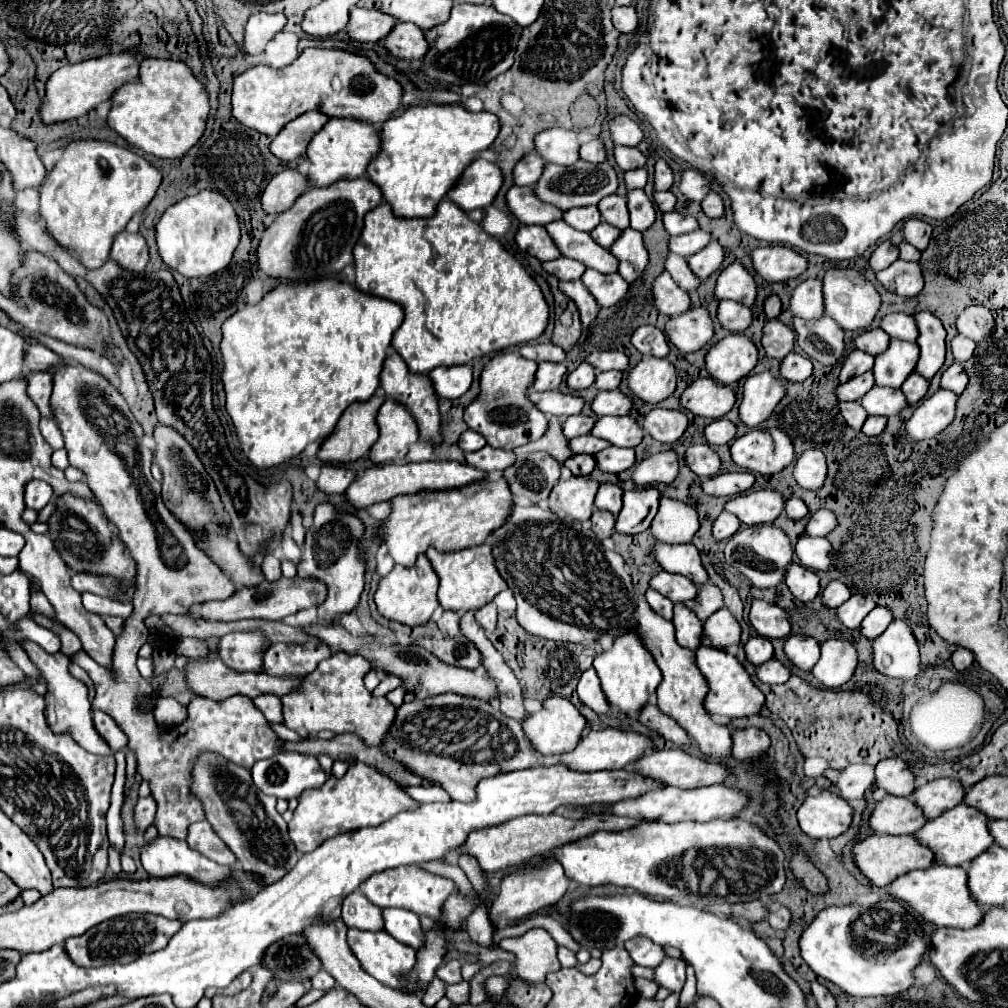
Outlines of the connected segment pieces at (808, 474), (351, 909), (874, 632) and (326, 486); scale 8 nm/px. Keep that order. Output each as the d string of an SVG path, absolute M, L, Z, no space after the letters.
M818 448L804 450L794 464L794 480L806 490L818 490L826 478L826 456Z
M354 890L344 898L342 920L348 928L358 928L358 930L376 932L378 928L384 928L382 910L374 906L364 894L360 894L360 890Z
M878 606L878 608L874 608L874 610L862 620L862 624L860 624L860 634L866 636L868 640L874 640L874 638L878 638L878 636L888 628L890 622L892 622L890 610Z
M322 466L320 478L316 480L318 490L324 494L342 494L350 482L356 478L356 474L348 468L338 468L338 466Z

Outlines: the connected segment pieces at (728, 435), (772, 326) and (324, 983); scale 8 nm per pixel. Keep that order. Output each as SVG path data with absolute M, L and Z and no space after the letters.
M714 420L712 424L708 424L704 428L704 438L708 440L710 446L722 446L722 444L728 444L730 440L734 440L736 436L736 426L730 422L730 420Z
M768 320L762 332L762 348L766 350L768 358L782 360L794 346L794 332L792 328L784 326L780 320Z
M320 970L320 972L318 972L310 982L312 982L312 988L324 990L324 992L326 992L326 990L330 990L330 988L336 984L336 980L334 980L328 972L322 972L322 970Z

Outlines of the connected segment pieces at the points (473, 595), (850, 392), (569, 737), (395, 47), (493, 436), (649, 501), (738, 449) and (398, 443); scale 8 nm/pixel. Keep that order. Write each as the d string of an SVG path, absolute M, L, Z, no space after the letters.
M482 544L474 548L466 548L462 552L450 552L450 554L440 554L440 552L428 552L426 554L434 572L440 578L440 590L438 590L438 602L444 610L454 610L454 612L470 612L486 606L486 602L492 602L496 594L506 590L506 582L494 568L494 558L492 558L492 546Z
M866 372L862 376L854 376L846 384L838 384L834 388L836 390L834 394L838 396L838 400L860 400L872 386L874 386L874 376L872 372Z
M560 696L546 698L542 702L542 710L526 714L526 718L520 724L522 724L522 730L526 732L526 738L530 738L532 748L542 756L556 756L556 754L574 750L578 740L582 738L582 732L586 730L584 716L576 710L576 706L570 700Z
M398 22L390 30L390 34L382 40L388 54L398 60L412 60L422 58L428 50L428 42L424 38L424 30L416 28L414 24Z
M518 352L496 354L480 374L480 394L464 410L468 428L482 434L490 446L504 450L514 450L530 440L538 440L542 432L546 432L548 420L524 394L534 382L536 368L536 362L522 358Z
M656 488L630 490L624 494L624 508L616 518L616 532L640 534L650 528L658 512L660 492Z
M778 428L748 430L730 446L732 460L758 474L776 474L794 462L794 448L790 438Z
M386 398L378 410L376 424L380 438L370 450L374 464L400 462L408 454L408 446L418 440L418 428L412 414L392 398Z

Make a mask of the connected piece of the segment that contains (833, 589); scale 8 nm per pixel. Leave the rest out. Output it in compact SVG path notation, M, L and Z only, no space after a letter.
M832 580L820 594L820 602L822 606L826 608L838 608L842 602L846 602L850 598L850 588L844 584L844 582L838 582L838 580Z

